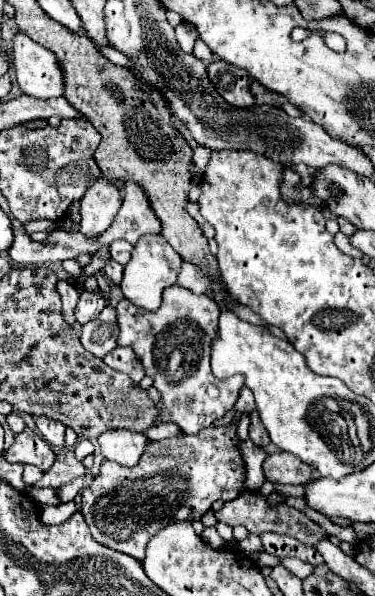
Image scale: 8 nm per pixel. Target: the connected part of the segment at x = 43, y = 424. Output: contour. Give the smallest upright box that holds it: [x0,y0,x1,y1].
[35,415,65,447]

